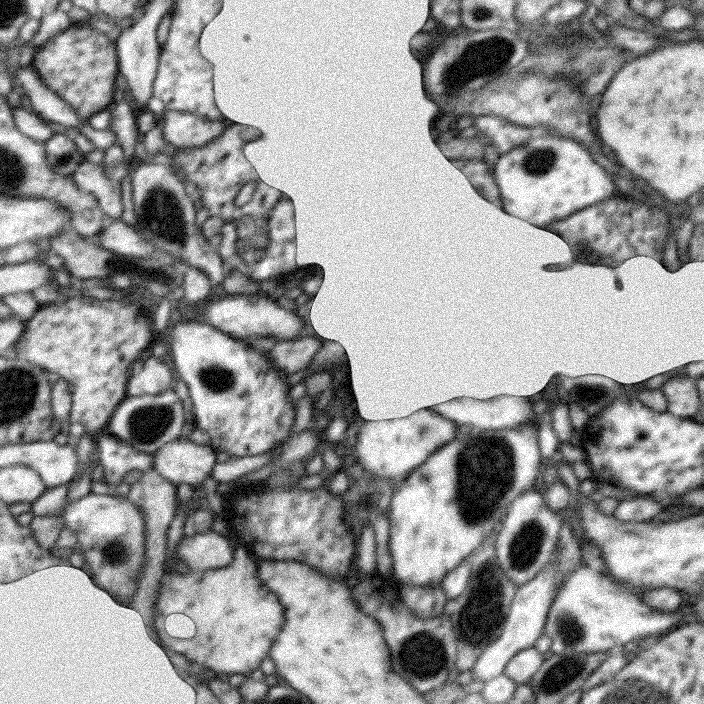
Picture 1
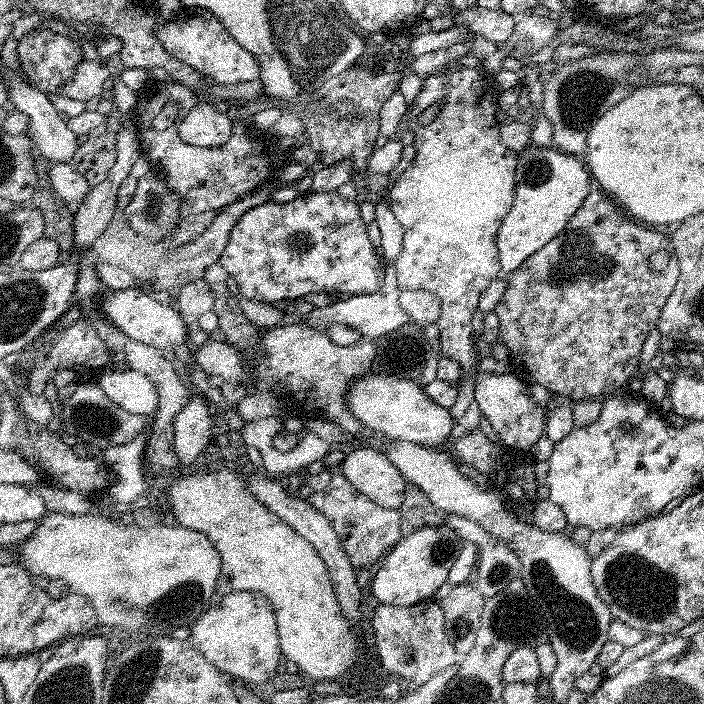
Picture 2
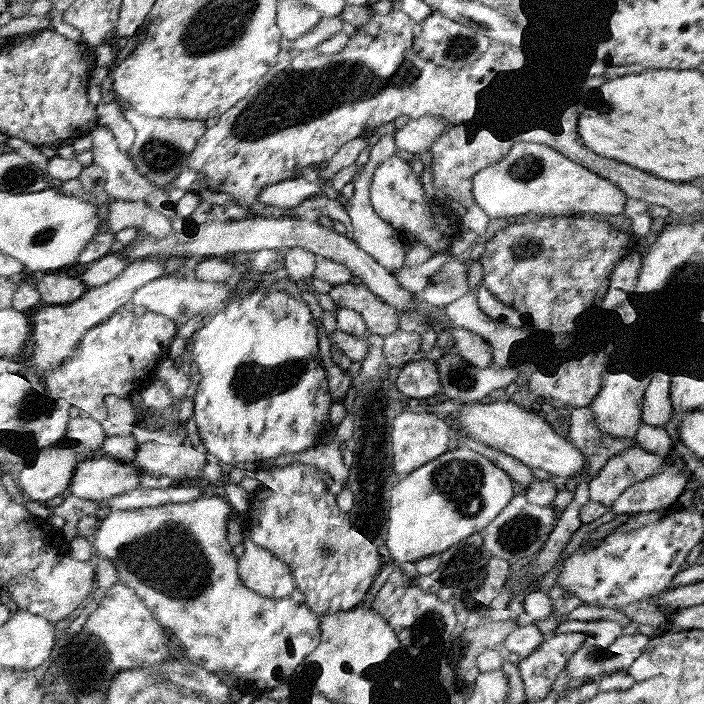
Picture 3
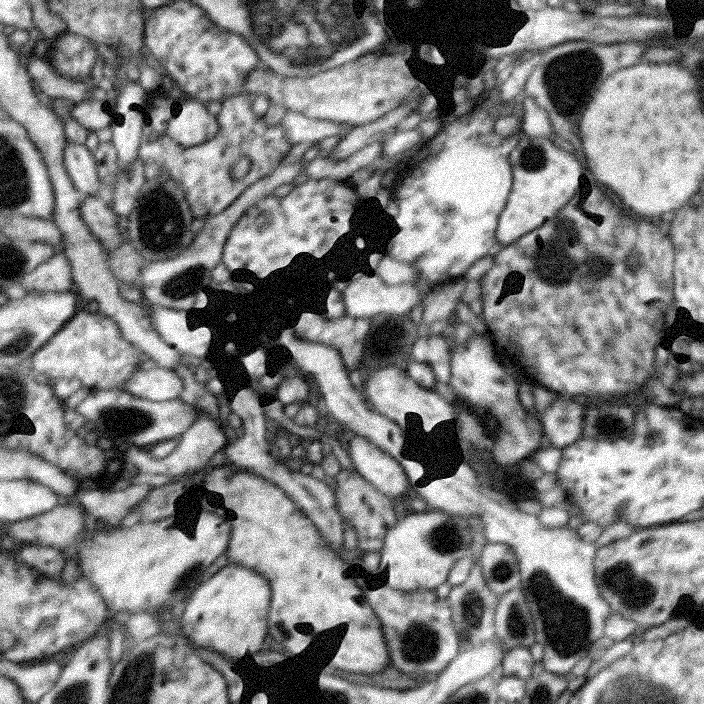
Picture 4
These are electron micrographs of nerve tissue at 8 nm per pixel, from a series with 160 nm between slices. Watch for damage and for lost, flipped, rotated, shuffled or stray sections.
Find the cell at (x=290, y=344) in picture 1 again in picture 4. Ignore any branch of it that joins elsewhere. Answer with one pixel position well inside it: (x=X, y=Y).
(x=251, y=361)

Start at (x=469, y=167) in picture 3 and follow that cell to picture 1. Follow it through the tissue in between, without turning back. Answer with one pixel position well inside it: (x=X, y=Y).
(x=495, y=130)

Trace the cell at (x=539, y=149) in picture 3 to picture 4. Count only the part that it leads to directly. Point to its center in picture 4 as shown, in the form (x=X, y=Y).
(x=543, y=178)

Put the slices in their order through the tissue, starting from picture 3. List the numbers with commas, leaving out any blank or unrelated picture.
3, 1, 4, 2

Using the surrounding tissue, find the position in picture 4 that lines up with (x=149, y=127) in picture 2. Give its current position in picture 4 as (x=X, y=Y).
(x=147, y=132)

